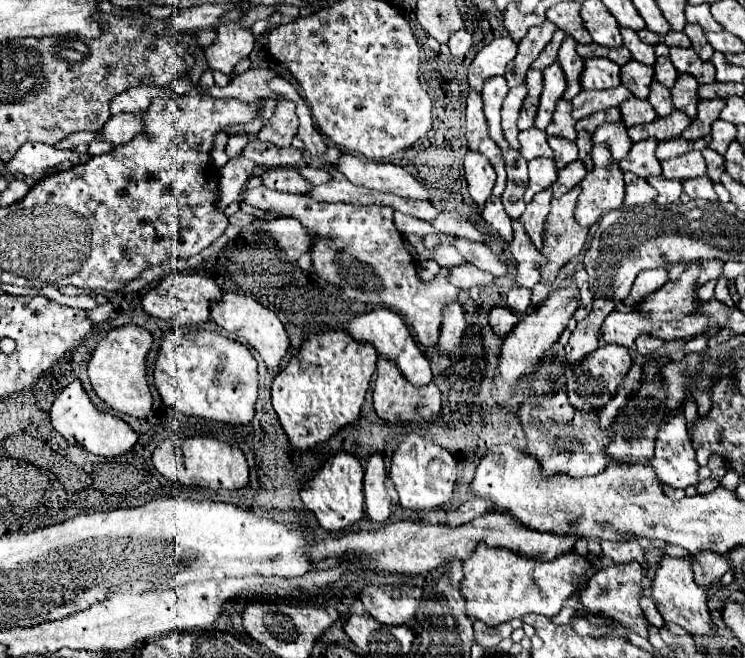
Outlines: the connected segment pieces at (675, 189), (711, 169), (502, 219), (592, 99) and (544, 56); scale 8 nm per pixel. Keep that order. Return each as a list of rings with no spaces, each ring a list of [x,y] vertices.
[[[647,177],[647,181],[657,189],[657,199],[655,203],[659,203],[661,207],[667,207],[667,205],[673,205],[681,199],[683,195],[683,181],[679,179],[665,179],[665,177]]]
[[[703,149],[701,151],[703,153],[703,157],[705,157],[705,161],[707,161],[707,175],[717,183],[719,179],[721,179],[721,173],[725,171],[723,169],[723,155],[719,155],[717,151],[713,151],[713,149]]]
[[[491,195],[483,207],[483,219],[487,223],[493,225],[493,229],[505,239],[505,241],[511,241],[513,239],[513,229],[511,229],[511,217],[507,217],[505,209],[503,209],[503,203],[501,203],[501,197],[495,197]]]
[[[619,85],[615,89],[601,89],[601,91],[581,91],[573,101],[573,117],[575,119],[583,119],[589,117],[601,109],[609,109],[609,107],[619,107],[625,99],[633,97],[633,93],[625,87]]]
[[[557,29],[555,35],[553,35],[553,39],[547,43],[547,47],[541,51],[541,55],[533,61],[531,69],[539,69],[539,71],[543,71],[543,69],[549,67],[551,63],[555,63],[555,61],[557,61],[557,51],[559,51],[563,39],[565,39],[565,33],[563,33],[561,29]]]

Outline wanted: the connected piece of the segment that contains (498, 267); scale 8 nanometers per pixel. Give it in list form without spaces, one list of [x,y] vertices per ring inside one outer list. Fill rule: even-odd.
[[[457,239],[457,249],[461,251],[461,255],[477,265],[481,271],[489,271],[497,277],[505,277],[509,273],[509,265],[503,263],[487,245],[483,243],[473,243],[473,241],[465,241],[465,239]]]

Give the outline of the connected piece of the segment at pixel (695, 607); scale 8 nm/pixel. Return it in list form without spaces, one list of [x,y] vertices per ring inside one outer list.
[[[665,555],[659,559],[657,571],[651,579],[651,599],[657,601],[659,611],[665,621],[681,625],[691,635],[695,635],[695,633],[711,635],[713,633],[705,589],[693,581],[693,557],[691,555],[687,555],[687,557]]]

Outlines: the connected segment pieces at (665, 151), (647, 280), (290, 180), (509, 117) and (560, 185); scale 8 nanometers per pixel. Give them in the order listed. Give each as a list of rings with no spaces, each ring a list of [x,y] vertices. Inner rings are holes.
[[[683,137],[669,139],[669,141],[659,141],[657,157],[663,161],[663,159],[671,159],[671,157],[679,157],[683,153],[689,153],[691,149],[693,149],[693,143],[683,139]]]
[[[649,269],[649,271],[639,273],[639,277],[633,283],[627,305],[635,305],[637,301],[643,301],[647,295],[655,293],[665,283],[667,283],[667,271],[665,269]]]
[[[294,168],[268,170],[262,173],[260,178],[263,185],[274,190],[287,191],[287,193],[311,191],[311,185],[299,173],[295,173]]]
[[[525,83],[519,85],[519,87],[509,89],[509,93],[505,97],[505,103],[503,103],[503,111],[501,111],[501,117],[503,117],[501,125],[503,125],[505,139],[515,149],[519,149],[519,141],[517,141],[517,135],[519,135],[517,119],[519,119],[519,109],[521,109],[525,97],[527,97],[527,85]]]
[[[573,161],[571,165],[563,167],[563,169],[559,171],[557,183],[553,185],[553,197],[561,197],[561,195],[567,193],[573,185],[581,183],[583,177],[585,177],[585,173],[587,173],[587,169],[585,169],[583,161]]]

